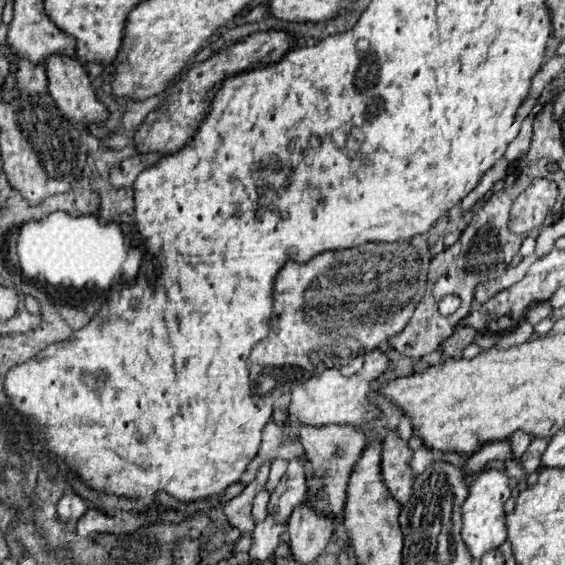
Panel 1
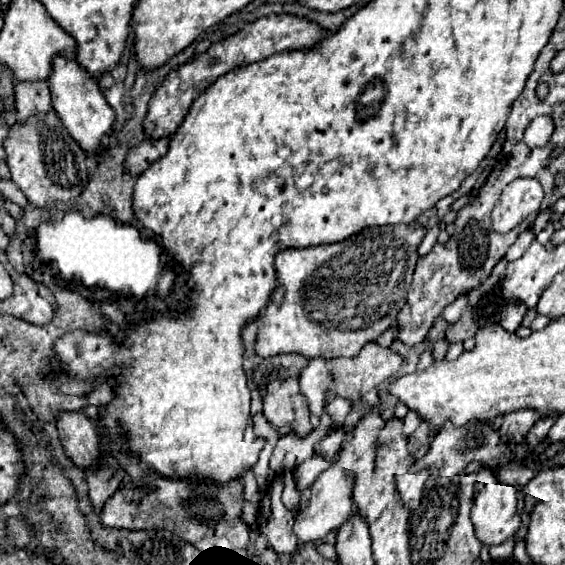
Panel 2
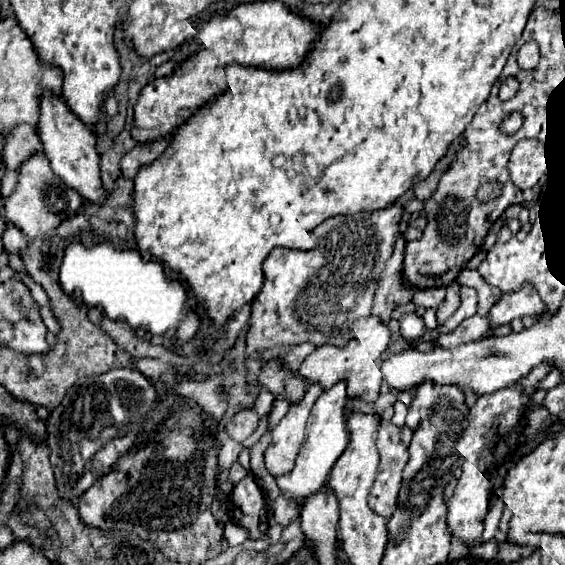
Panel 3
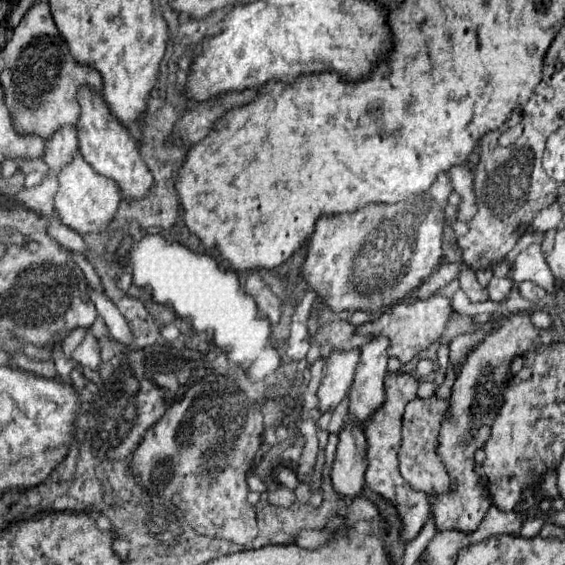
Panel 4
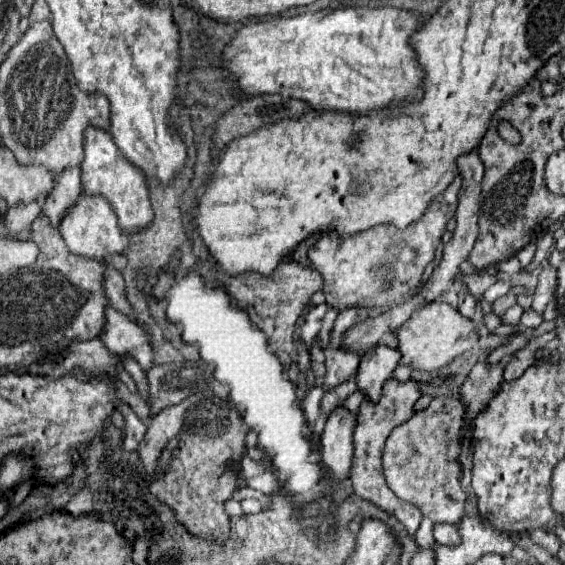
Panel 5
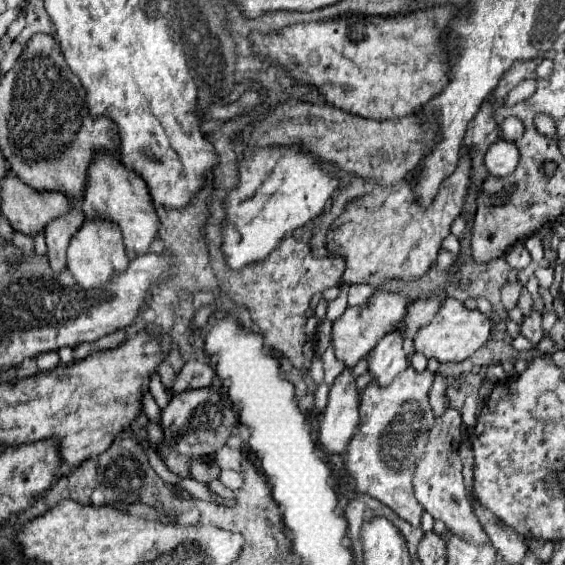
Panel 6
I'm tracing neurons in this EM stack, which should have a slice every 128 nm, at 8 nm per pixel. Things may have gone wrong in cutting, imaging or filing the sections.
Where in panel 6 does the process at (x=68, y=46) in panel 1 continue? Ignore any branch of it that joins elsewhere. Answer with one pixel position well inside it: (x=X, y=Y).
(x=41, y=115)

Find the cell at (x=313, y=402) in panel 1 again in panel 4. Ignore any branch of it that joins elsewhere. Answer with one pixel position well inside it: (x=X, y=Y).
(x=411, y=328)

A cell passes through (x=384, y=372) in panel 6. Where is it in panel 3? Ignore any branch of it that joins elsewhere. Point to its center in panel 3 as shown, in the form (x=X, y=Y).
(x=327, y=435)

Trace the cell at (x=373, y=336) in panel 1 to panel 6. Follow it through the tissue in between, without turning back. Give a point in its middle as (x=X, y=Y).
(x=387, y=234)

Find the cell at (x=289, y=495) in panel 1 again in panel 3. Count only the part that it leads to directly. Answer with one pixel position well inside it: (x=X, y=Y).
(x=287, y=436)

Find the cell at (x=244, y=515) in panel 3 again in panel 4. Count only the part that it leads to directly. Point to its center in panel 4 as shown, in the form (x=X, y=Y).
(x=285, y=475)

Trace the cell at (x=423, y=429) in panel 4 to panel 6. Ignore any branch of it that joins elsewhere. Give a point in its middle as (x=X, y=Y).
(x=438, y=482)

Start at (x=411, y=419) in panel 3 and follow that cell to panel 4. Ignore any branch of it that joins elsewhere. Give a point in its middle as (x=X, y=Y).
(x=462, y=345)

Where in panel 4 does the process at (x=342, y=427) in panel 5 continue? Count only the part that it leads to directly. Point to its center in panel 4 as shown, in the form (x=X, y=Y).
(x=349, y=471)

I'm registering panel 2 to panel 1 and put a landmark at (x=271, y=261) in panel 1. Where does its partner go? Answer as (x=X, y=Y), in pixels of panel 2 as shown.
(x=267, y=253)

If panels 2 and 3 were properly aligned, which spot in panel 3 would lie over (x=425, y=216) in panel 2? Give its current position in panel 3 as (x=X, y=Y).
(x=396, y=209)

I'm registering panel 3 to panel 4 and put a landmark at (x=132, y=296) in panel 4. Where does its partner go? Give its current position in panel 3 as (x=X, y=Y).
(x=100, y=320)

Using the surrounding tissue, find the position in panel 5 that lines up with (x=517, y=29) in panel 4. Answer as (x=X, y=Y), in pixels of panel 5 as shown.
(x=518, y=51)

